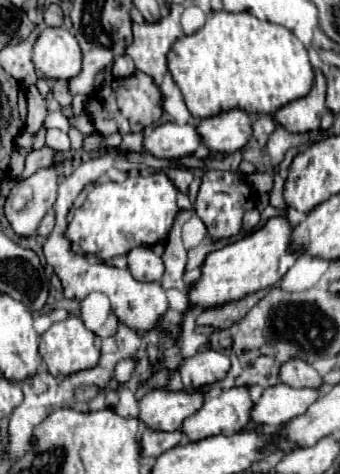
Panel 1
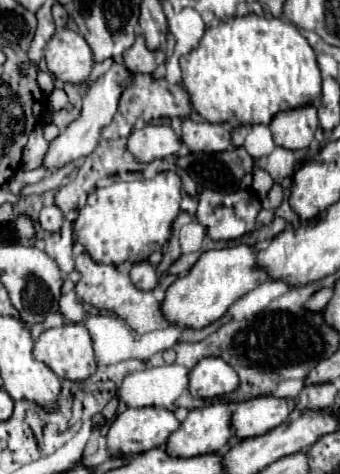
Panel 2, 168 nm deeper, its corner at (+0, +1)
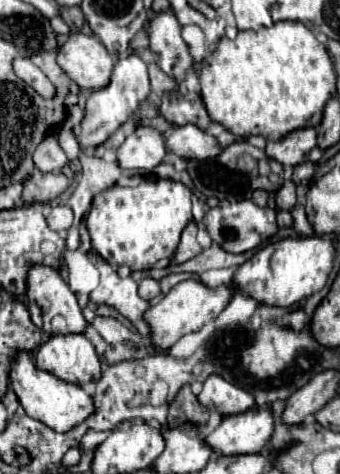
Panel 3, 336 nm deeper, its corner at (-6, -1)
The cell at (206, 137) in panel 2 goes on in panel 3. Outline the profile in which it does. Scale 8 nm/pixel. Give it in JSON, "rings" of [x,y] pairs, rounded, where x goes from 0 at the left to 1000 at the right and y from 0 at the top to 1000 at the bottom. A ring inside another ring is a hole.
{"rings":[[[571,262],[518,266],[506,287],[488,291],[488,308],[494,308],[494,321],[512,321],[547,338],[629,333],[653,321],[653,308],[641,304],[641,295]]]}

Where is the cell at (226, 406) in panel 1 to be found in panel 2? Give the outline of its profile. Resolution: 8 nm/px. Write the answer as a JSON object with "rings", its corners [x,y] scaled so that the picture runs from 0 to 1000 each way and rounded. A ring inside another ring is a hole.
{"rings":[[[624,848],[553,869],[553,882],[529,895],[529,903],[500,916],[488,932],[488,954],[506,958],[512,966],[565,966],[576,958],[653,958],[671,945],[676,920],[682,920],[682,899],[676,899],[671,852]]]}

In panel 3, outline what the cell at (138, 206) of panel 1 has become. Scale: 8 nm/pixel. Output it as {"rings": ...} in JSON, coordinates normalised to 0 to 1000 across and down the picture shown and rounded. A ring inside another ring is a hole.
{"rings":[[[494,376],[424,380],[394,397],[335,392],[282,409],[253,460],[271,523],[324,557],[441,570],[465,549],[506,544],[535,485],[565,464],[559,414],[547,388]]]}

